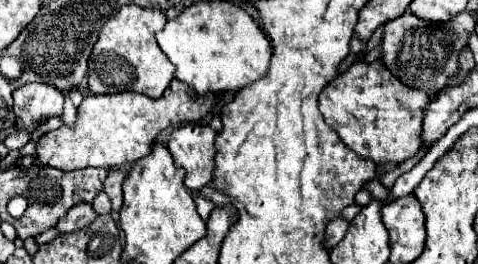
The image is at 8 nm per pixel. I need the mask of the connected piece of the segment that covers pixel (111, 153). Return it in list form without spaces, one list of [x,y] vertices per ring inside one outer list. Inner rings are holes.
[[[172,80],[166,92],[156,100],[136,92],[120,92],[106,96],[88,94],[78,106],[78,116],[72,126],[62,126],[54,132],[40,136],[40,140],[36,142],[34,164],[58,168],[62,172],[88,166],[100,166],[106,170],[130,166],[132,162],[150,154],[150,146],[166,128],[176,128],[188,122],[202,120],[214,106],[216,98],[218,96],[214,94],[196,96],[192,88],[178,80]]]

